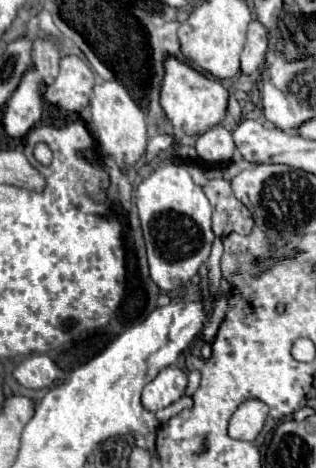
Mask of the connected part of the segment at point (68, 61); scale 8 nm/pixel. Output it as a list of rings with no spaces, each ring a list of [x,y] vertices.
[[[65,56],[57,80],[45,90],[45,100],[61,110],[81,114],[89,106],[95,82],[93,70],[81,58]]]

